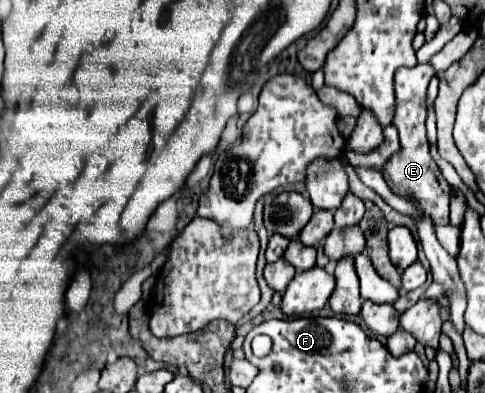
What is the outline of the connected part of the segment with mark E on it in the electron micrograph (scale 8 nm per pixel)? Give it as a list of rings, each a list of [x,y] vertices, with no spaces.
[[[417,64],[415,68],[401,68],[395,74],[395,98],[397,110],[393,124],[399,130],[401,152],[395,154],[385,166],[385,180],[391,190],[399,196],[411,194],[419,206],[433,218],[435,224],[449,224],[449,200],[451,186],[443,178],[439,166],[429,154],[429,140],[425,132],[425,116],[427,116],[427,86],[433,76],[433,68],[429,64]]]

